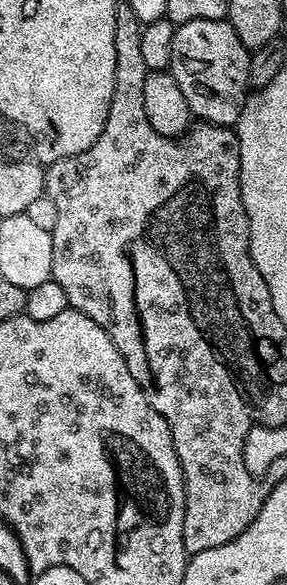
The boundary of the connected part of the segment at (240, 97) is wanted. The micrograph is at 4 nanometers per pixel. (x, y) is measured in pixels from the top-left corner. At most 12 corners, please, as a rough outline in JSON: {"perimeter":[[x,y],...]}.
{"perimeter":[[226,19],[175,26],[168,70],[195,120],[237,124],[250,51]]}

